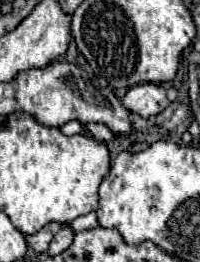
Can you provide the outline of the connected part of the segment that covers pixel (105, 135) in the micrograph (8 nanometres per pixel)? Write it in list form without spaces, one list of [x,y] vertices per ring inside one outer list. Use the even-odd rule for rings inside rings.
[[[87,124],[85,126],[91,134],[93,134],[93,138],[95,140],[99,140],[99,142],[109,142],[114,138],[113,133],[107,126],[103,126],[103,124]]]

